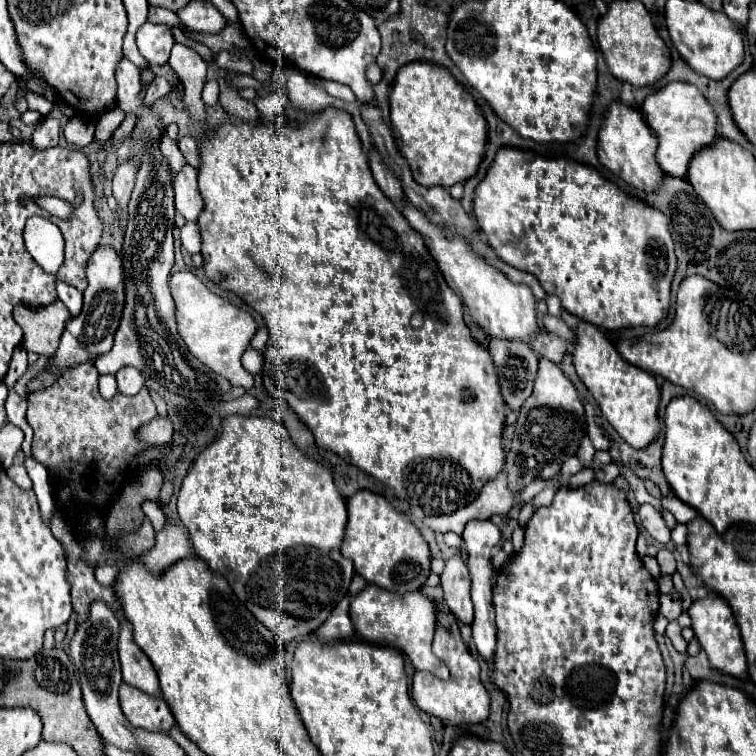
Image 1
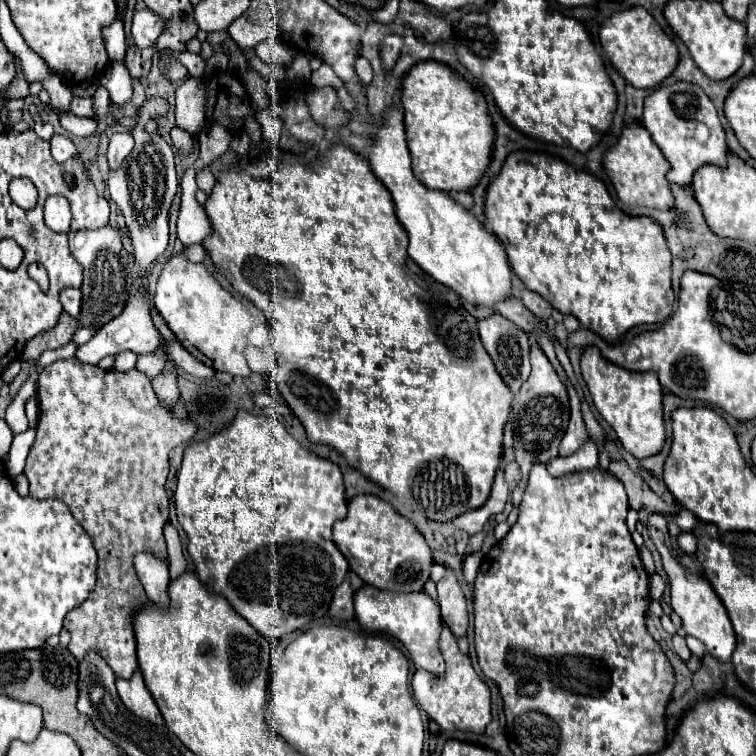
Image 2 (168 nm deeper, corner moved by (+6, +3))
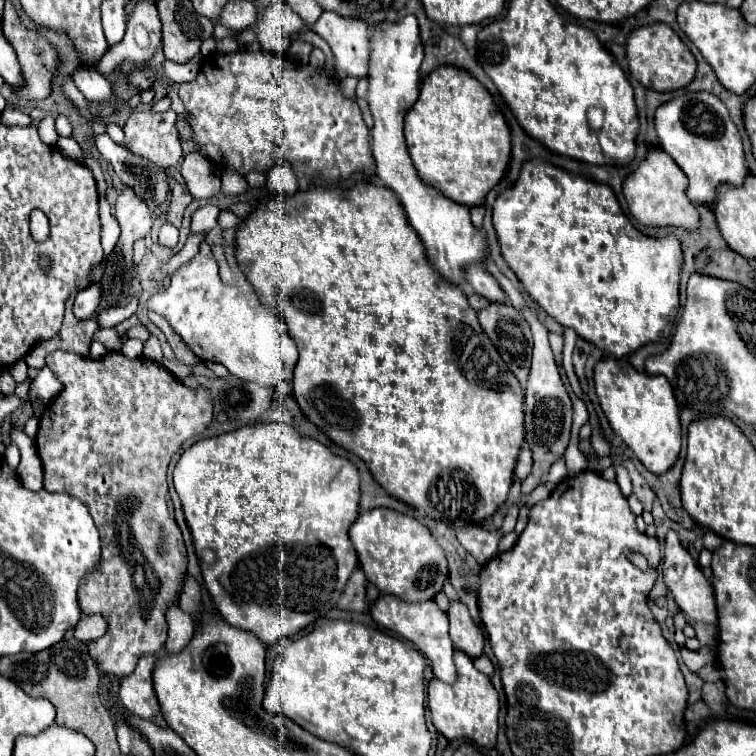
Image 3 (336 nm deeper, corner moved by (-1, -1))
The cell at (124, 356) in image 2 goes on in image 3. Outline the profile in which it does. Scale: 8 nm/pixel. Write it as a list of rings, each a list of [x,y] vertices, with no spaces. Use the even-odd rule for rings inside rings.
[[[126,338],[122,342],[122,354],[126,354],[128,358],[138,358],[142,354],[142,342],[136,340],[136,338]]]

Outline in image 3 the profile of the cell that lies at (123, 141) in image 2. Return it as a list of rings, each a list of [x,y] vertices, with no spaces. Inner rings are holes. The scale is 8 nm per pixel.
[[[134,110],[130,118],[124,124],[126,134],[126,148],[138,156],[144,156],[156,164],[162,164],[162,168],[170,170],[178,164],[182,158],[182,146],[178,150],[178,114],[174,110],[166,112],[152,112],[152,110]]]

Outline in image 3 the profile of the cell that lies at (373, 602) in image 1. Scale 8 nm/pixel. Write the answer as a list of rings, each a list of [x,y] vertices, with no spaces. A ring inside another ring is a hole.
[[[382,594],[374,604],[372,604],[372,618],[376,624],[380,624],[382,628],[394,632],[397,636],[412,642],[422,654],[426,654],[426,658],[432,664],[432,672],[436,678],[440,678],[446,684],[454,684],[456,680],[456,666],[452,660],[454,654],[454,646],[452,640],[448,636],[448,616],[446,612],[442,612],[438,608],[438,604],[434,600],[426,600],[426,602],[404,602],[396,596],[390,594]]]

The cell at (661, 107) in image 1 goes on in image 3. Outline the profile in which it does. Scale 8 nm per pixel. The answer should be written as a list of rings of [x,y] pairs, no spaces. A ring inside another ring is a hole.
[[[692,92],[678,96],[676,100],[666,102],[656,110],[654,126],[660,138],[660,148],[688,176],[690,186],[686,194],[690,200],[694,200],[694,204],[712,206],[718,196],[716,188],[720,184],[732,184],[732,186],[744,184],[748,168],[744,160],[742,138],[726,106],[718,96],[710,92]]]

